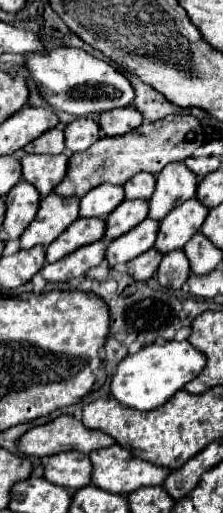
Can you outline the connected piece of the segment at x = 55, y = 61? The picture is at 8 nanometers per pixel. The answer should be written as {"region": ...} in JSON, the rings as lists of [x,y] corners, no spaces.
{"region":[[[57,48],[43,52],[43,56],[25,56],[25,60],[43,98],[55,110],[83,116],[91,112],[105,112],[109,108],[129,106],[135,98],[135,90],[123,74],[119,74],[111,64],[79,48]]]}

